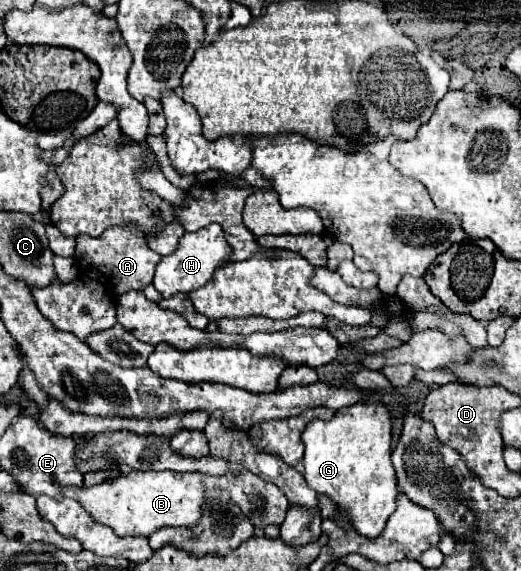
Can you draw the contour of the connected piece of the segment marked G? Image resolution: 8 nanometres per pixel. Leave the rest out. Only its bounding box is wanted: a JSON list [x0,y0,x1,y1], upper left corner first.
[302,403,398,539]

